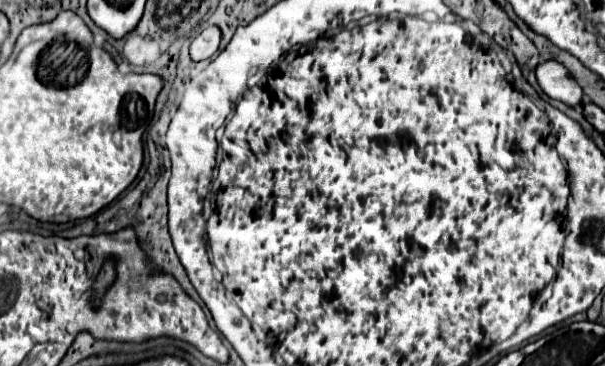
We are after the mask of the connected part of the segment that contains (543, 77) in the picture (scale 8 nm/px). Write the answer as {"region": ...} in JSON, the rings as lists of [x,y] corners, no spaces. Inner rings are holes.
{"region":[[[549,59],[549,61],[539,63],[535,67],[535,75],[537,75],[539,87],[551,99],[563,101],[569,107],[581,105],[581,87],[577,85],[577,81],[573,81],[569,71],[559,61]]]}

